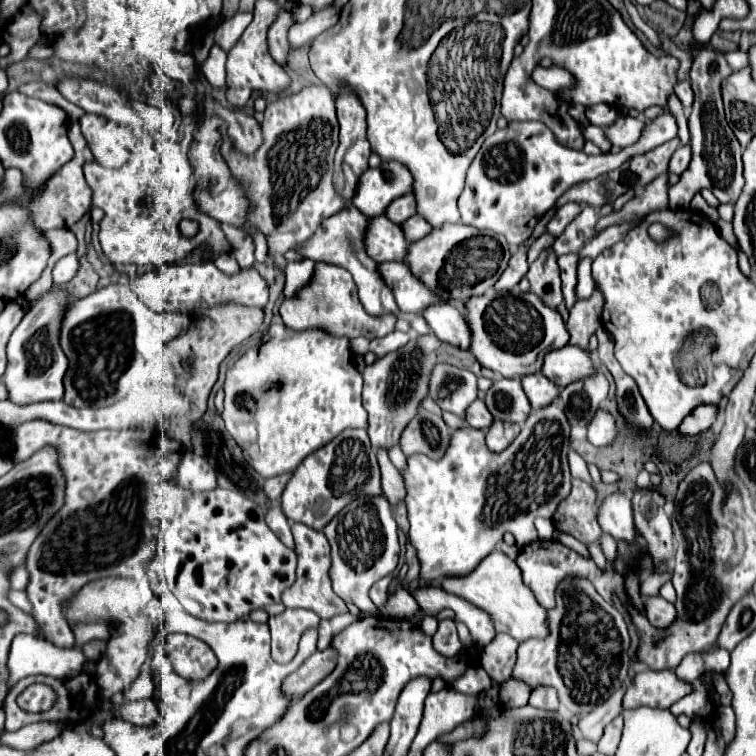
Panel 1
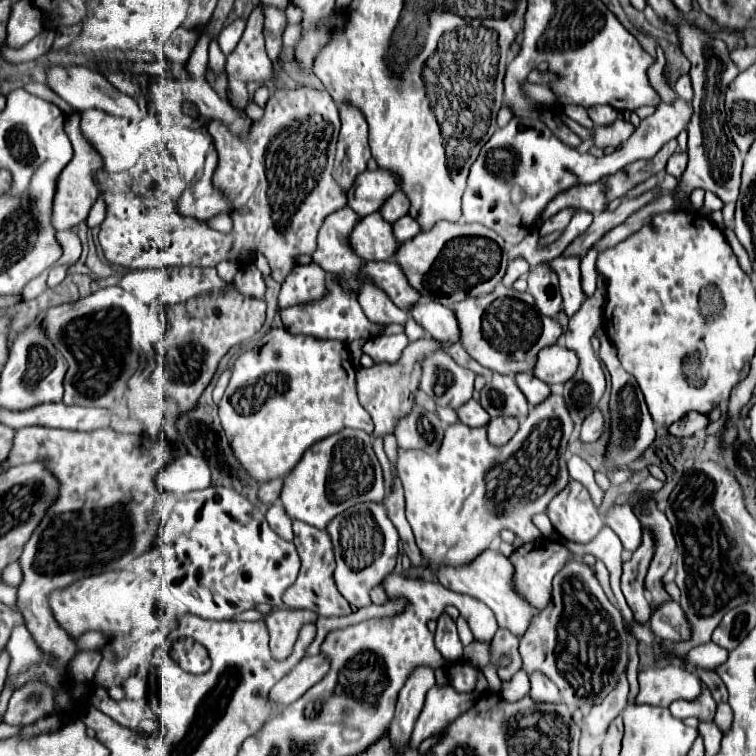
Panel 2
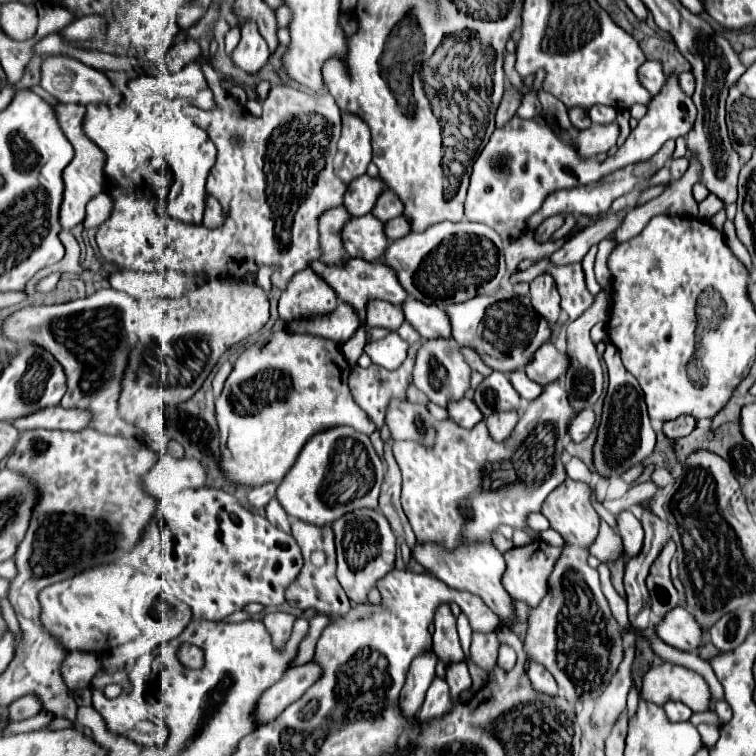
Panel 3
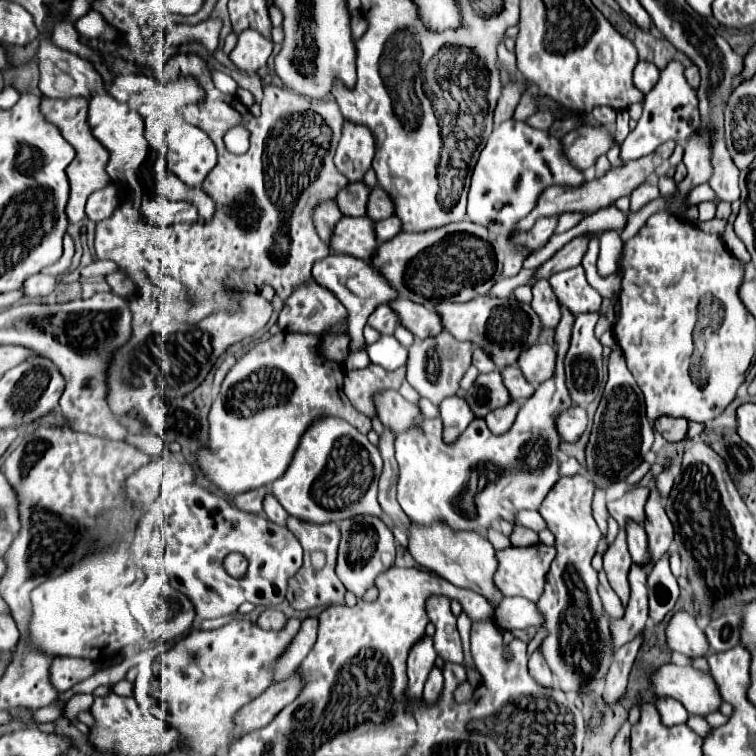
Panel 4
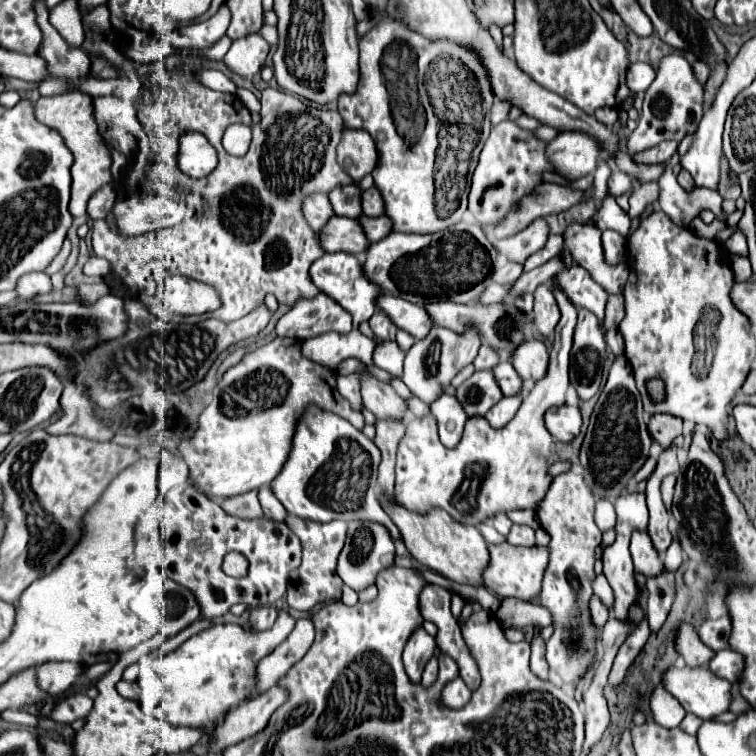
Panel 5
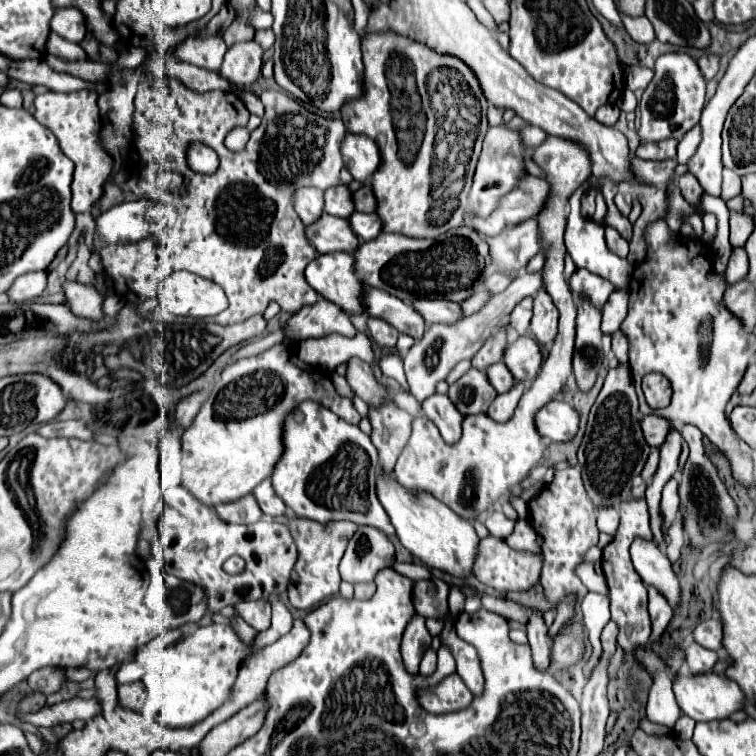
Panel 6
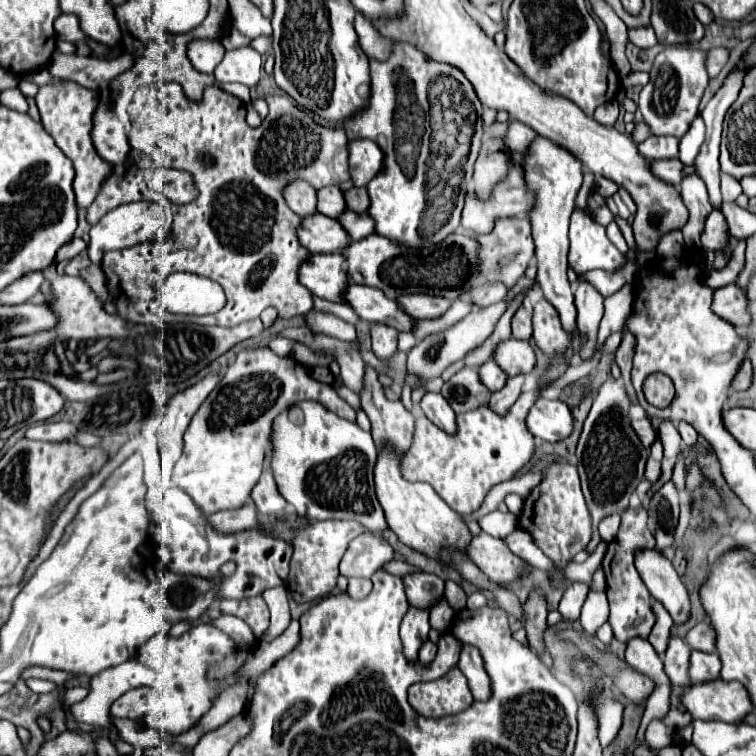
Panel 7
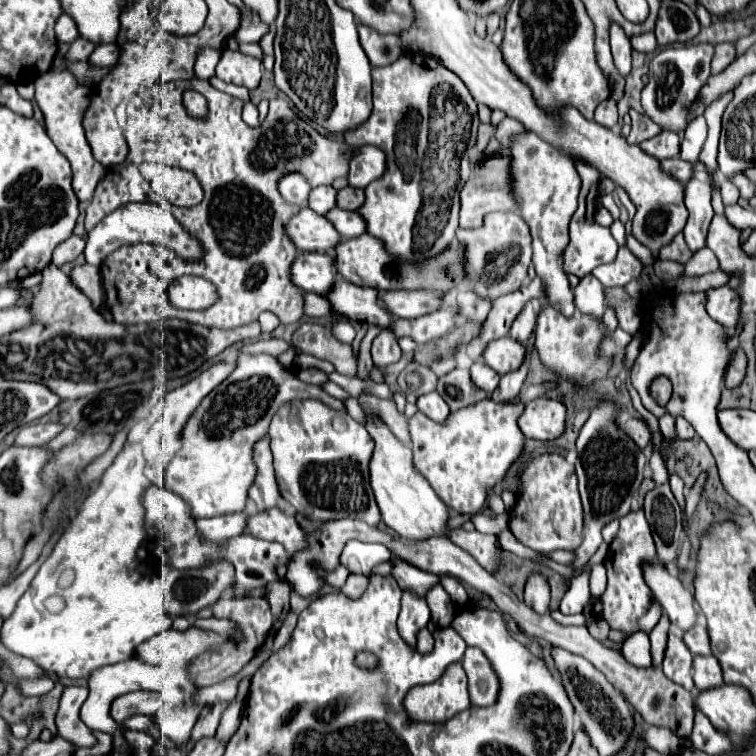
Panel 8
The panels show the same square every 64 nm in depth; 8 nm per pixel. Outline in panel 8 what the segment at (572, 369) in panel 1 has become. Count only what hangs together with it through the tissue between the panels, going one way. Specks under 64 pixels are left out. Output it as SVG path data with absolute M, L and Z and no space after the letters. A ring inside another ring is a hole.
M498 338L486 346L482 356L484 364L502 376L506 370L514 370L514 366L522 362L522 344L512 338Z

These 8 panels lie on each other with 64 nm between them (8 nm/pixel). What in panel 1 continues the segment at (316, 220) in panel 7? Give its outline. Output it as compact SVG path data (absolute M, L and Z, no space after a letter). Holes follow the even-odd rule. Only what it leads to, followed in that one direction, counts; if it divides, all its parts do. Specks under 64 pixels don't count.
M384 214L368 220L364 232L364 248L372 260L388 262L388 260L404 260L410 242L402 238L402 230L398 224L390 222Z

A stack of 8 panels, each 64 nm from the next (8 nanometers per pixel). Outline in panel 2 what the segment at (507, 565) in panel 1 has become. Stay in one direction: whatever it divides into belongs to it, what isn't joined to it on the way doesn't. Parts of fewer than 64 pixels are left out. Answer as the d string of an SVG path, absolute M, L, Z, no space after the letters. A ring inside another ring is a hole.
M488 548L480 556L476 556L470 564L464 564L464 566L438 566L436 576L438 576L438 582L442 586L446 586L454 592L468 594L468 596L482 600L496 614L498 626L510 630L516 636L522 636L526 632L530 618L536 614L536 610L514 592L512 582L510 582L510 576L512 576L510 560L498 550Z

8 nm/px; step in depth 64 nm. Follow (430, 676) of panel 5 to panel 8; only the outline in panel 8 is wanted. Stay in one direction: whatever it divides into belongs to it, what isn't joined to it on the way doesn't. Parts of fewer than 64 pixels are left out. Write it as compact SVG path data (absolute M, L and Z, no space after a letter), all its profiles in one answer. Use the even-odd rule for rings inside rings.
M422 628L418 634L416 634L416 648L418 648L418 652L430 652L432 648L434 648L434 638L432 638L432 634L428 632L428 628Z

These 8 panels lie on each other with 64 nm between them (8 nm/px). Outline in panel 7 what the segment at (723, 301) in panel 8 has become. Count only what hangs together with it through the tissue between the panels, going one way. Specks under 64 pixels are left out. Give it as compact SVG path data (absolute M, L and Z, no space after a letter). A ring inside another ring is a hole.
M728 284L728 286L714 290L710 308L718 318L730 322L738 330L744 330L750 324L750 316L746 310L748 308L746 292L738 288L736 284Z

